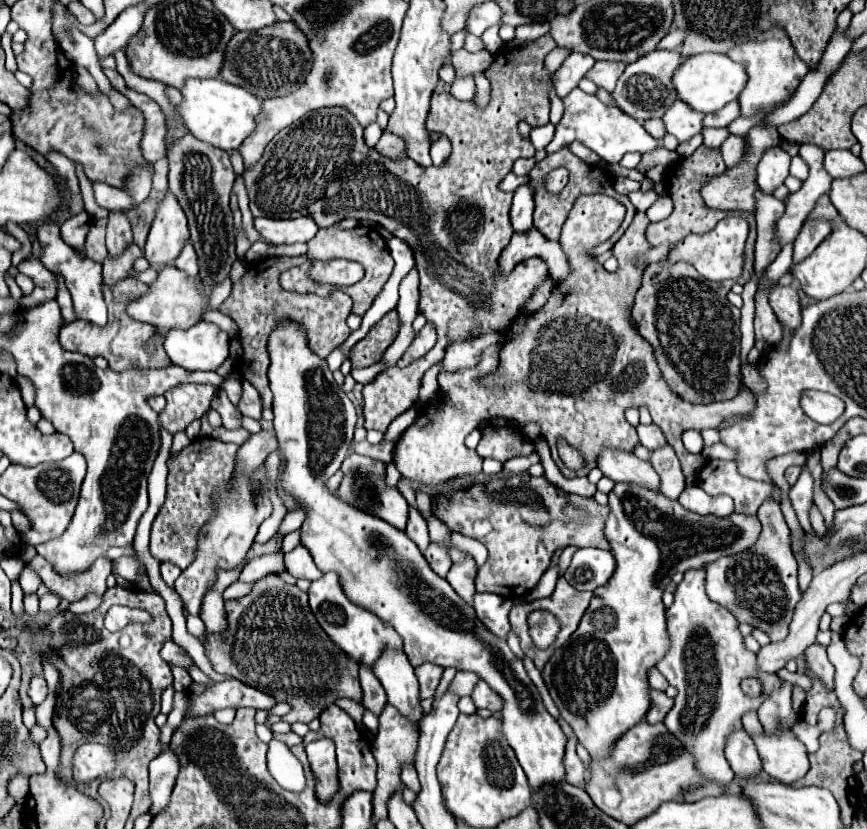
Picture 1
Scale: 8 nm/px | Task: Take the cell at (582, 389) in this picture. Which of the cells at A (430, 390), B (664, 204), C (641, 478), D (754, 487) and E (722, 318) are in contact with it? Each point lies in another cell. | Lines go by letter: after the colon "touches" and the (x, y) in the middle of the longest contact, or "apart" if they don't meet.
A: touches (438, 383)
B: touches (647, 217)
C: touches (611, 449)
D: touches (700, 469)
E: touches (667, 382)

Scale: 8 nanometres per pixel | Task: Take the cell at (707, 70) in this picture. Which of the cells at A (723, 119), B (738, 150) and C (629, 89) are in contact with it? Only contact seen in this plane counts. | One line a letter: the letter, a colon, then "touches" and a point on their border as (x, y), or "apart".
A: touches (722, 107)
B: apart
C: touches (672, 79)

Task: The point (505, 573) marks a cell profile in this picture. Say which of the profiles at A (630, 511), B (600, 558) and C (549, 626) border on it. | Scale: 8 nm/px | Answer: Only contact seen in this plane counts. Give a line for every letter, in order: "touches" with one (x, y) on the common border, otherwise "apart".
A: touches (604, 528)
B: touches (595, 547)
C: apart

